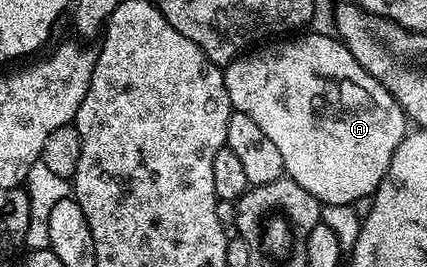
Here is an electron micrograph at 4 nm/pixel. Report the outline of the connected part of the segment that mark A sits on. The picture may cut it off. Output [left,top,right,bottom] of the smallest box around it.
[225,32,408,206]

